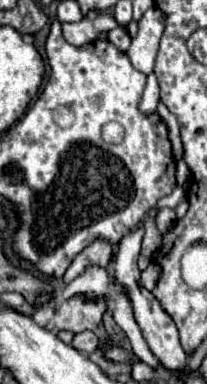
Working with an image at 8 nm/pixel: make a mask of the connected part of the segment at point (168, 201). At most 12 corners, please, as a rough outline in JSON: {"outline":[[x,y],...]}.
{"outline":[[176,186],[169,196],[159,200],[156,207],[175,209],[186,200],[187,191]]}

